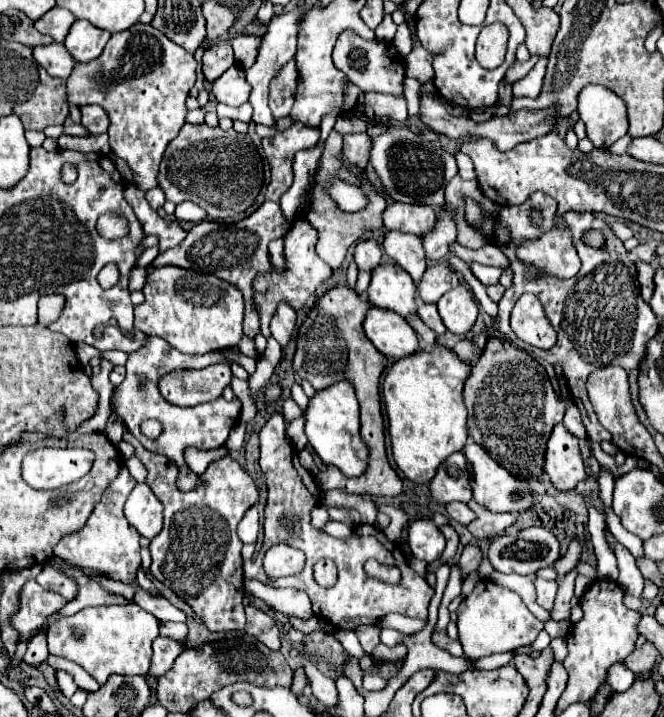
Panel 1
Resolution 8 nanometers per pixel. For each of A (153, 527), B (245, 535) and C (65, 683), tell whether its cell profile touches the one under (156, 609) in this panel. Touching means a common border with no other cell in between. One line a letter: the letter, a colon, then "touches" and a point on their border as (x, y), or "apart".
A: apart
B: apart
C: apart

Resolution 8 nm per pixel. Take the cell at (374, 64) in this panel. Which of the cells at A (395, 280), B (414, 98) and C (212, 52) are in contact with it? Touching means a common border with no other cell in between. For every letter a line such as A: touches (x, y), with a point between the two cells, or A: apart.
A: apart
B: touches (403, 86)
C: apart

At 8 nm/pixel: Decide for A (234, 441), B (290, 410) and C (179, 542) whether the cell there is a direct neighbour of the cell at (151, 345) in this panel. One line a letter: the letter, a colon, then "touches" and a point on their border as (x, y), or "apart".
A: touches (229, 432)
B: apart
C: touches (168, 459)

